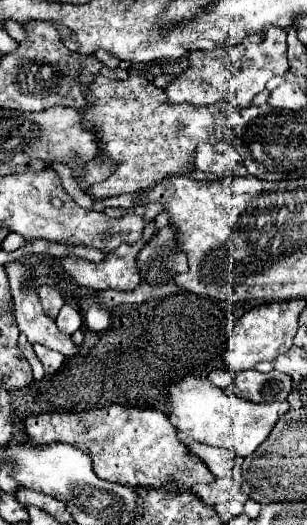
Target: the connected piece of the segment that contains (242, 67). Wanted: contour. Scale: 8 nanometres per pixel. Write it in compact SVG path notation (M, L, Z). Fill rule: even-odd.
M267 25L259 33L245 37L231 47L217 47L213 51L191 51L189 67L163 89L167 103L189 103L193 107L207 107L217 101L249 107L251 99L261 93L271 77L285 75L289 71L285 29Z

